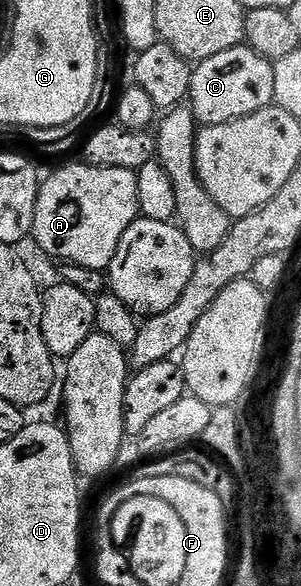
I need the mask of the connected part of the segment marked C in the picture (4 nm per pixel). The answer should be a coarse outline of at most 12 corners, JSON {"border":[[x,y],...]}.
{"border":[[243,45],[193,68],[202,127],[271,106],[273,62]]}

